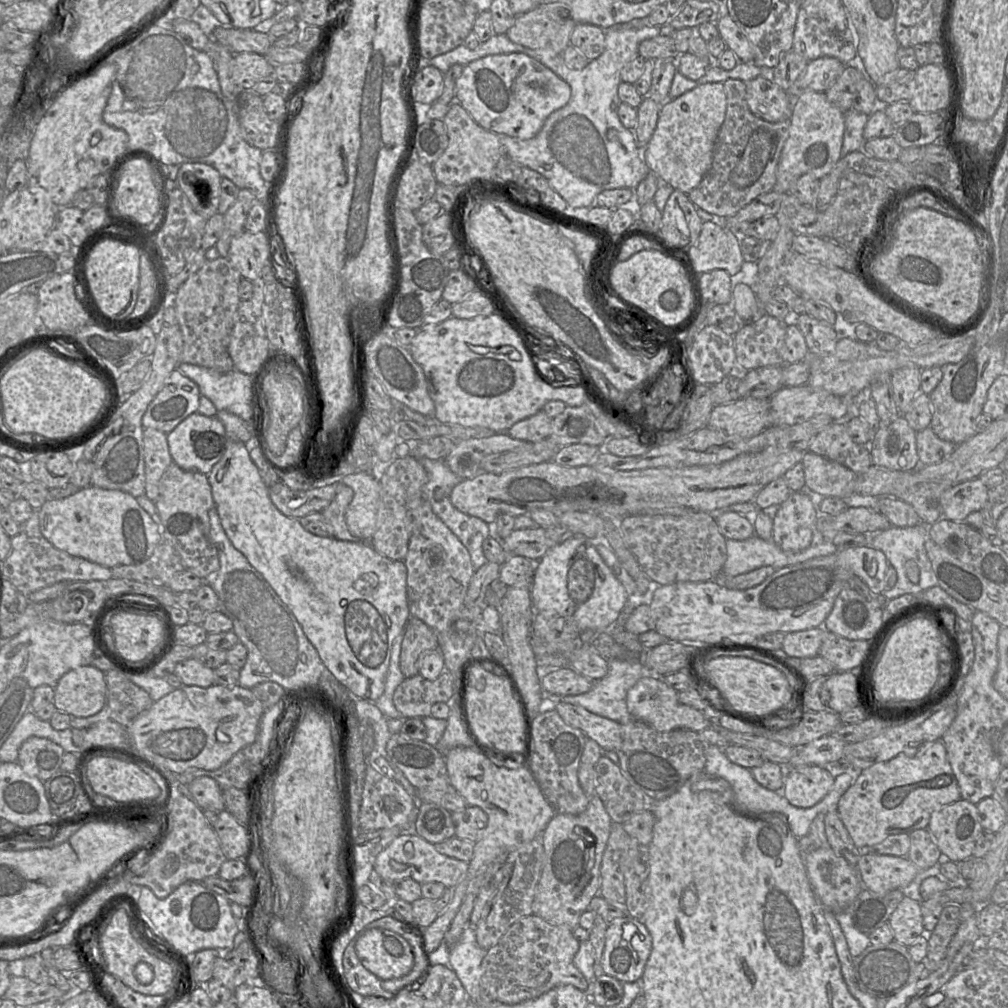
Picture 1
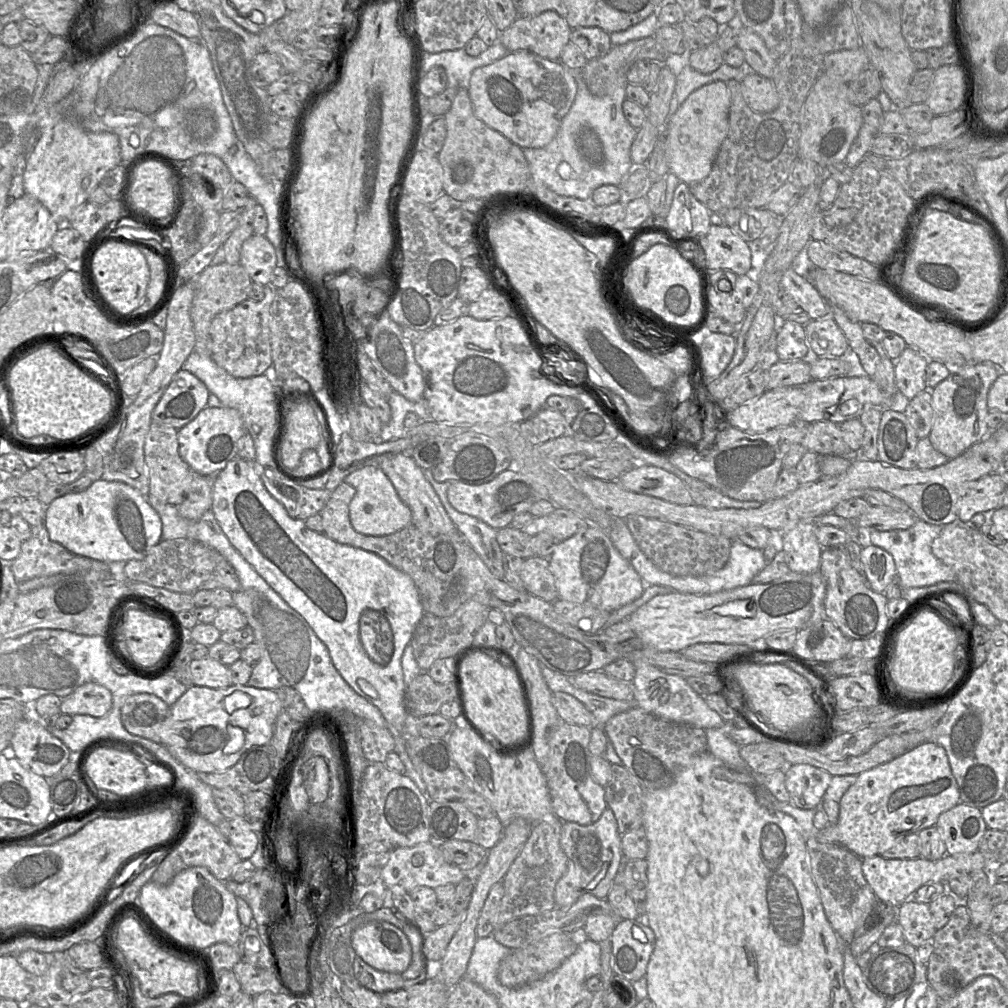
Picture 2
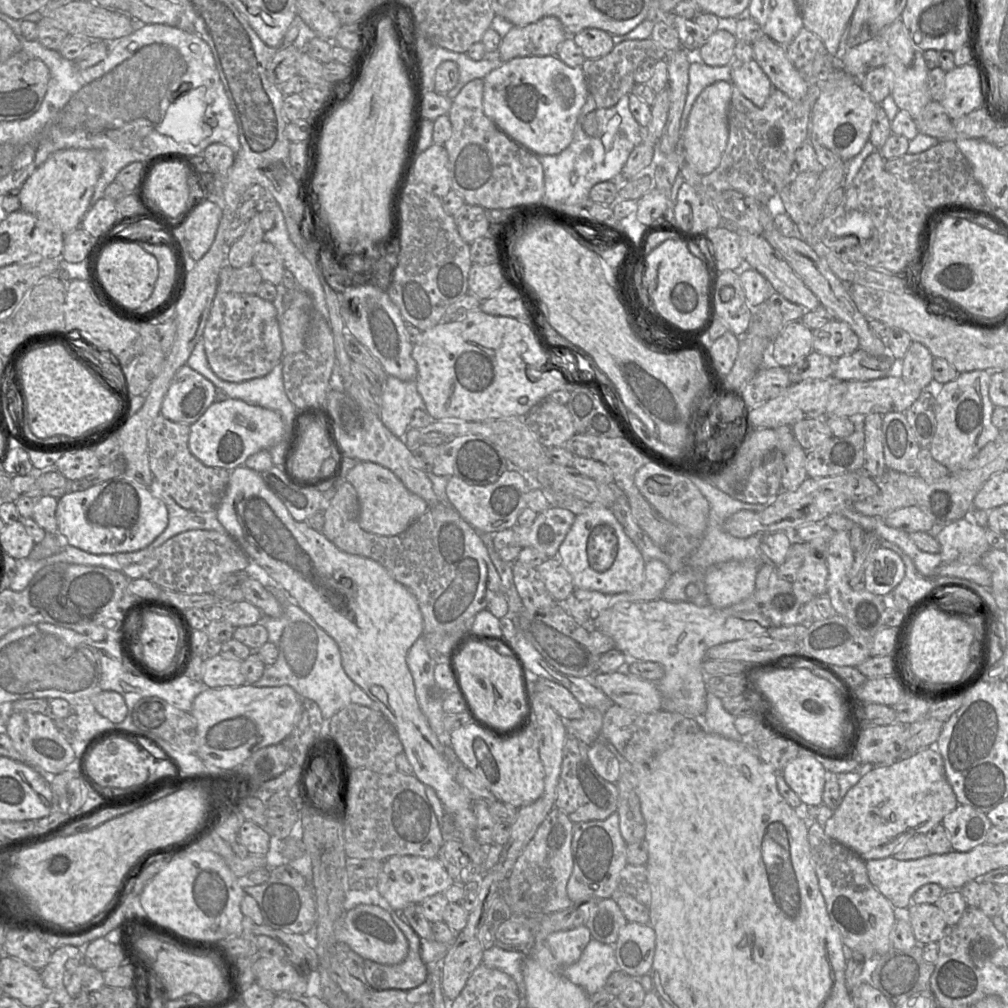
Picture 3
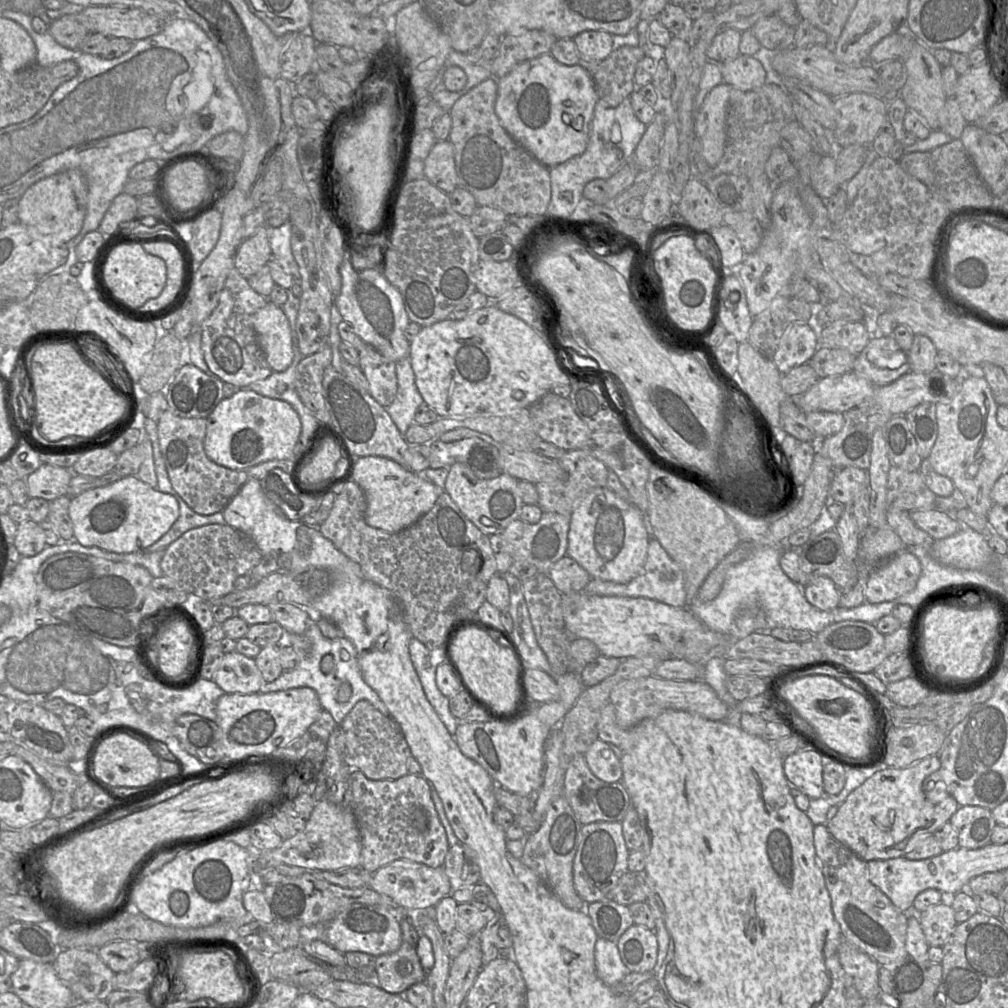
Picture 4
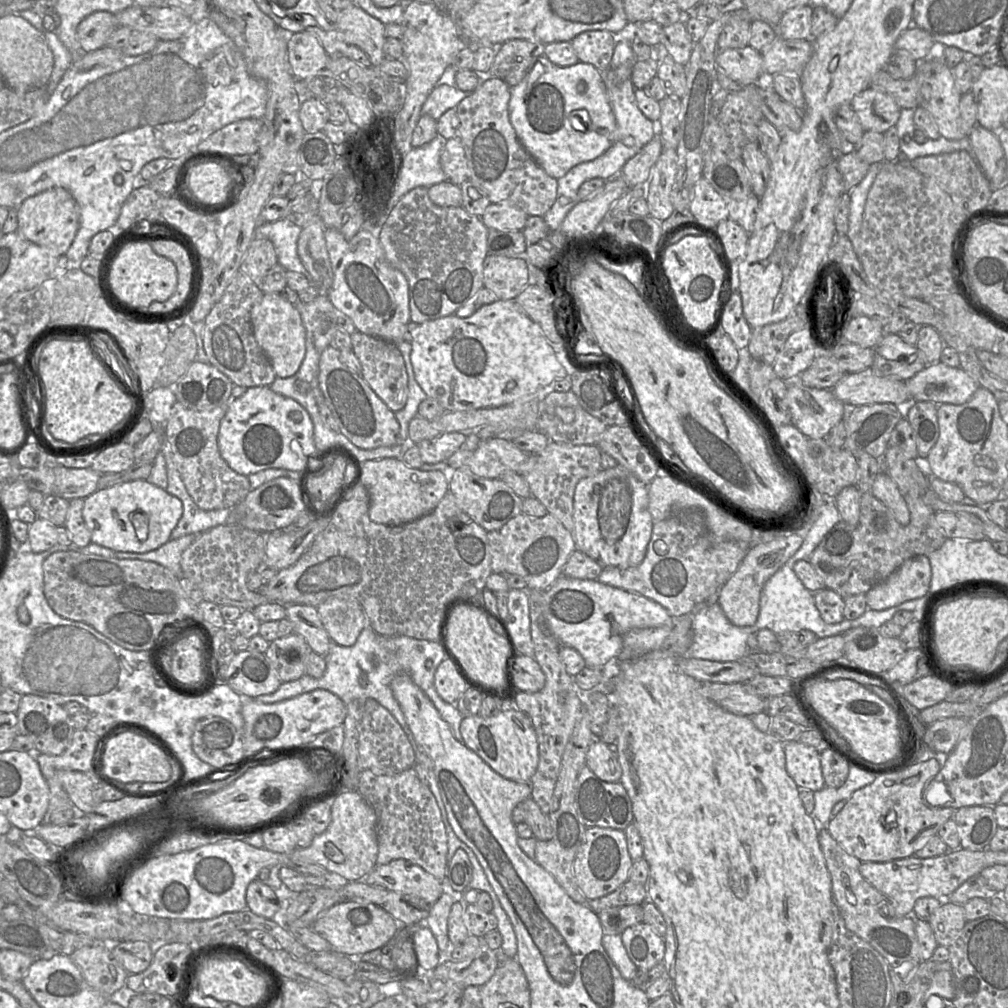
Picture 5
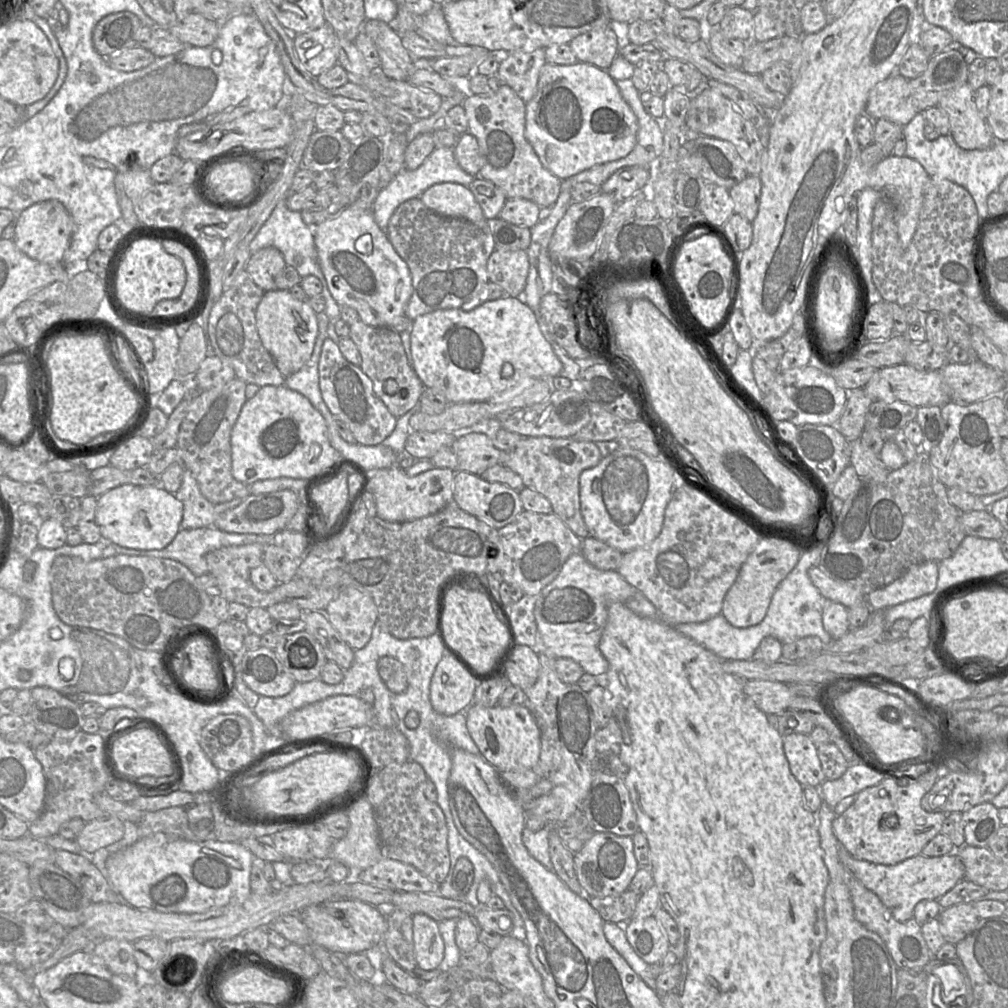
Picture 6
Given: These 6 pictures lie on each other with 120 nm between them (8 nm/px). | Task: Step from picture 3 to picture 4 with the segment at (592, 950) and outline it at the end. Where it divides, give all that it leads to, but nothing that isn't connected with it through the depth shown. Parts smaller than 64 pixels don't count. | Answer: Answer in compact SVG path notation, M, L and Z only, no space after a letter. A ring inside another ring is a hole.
M598 937L594 957L597 976L609 987L620 982L631 972L622 962L615 941Z

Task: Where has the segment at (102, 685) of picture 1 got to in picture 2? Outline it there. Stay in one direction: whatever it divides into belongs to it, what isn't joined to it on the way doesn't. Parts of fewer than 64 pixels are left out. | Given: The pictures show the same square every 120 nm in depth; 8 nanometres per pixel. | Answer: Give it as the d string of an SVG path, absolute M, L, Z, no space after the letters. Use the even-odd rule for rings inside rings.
M94 682L81 685L61 699L61 713L71 716L81 714L100 718L112 707L112 693L106 687Z

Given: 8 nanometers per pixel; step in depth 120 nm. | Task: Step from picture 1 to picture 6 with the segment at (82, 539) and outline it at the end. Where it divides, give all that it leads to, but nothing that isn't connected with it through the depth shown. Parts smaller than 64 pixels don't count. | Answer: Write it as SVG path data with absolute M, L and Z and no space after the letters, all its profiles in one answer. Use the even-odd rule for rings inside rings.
M124 484L98 497L95 517L103 540L126 548L162 549L180 531L183 503L160 485Z

